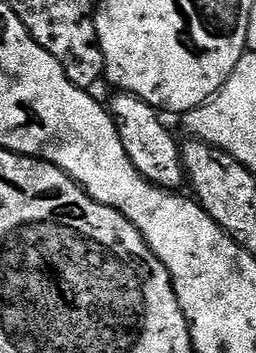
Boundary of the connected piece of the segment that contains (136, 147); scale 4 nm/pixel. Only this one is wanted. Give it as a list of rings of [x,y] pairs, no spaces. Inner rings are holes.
[[[128,92],[116,94],[112,104],[110,103],[110,111],[122,146],[130,162],[134,162],[138,174],[142,174],[142,178],[146,178],[152,184],[157,184],[160,188],[179,189],[179,184],[183,185],[186,180],[182,148],[178,140],[176,144],[171,130],[160,121],[161,113],[151,108],[146,102],[142,102],[142,98],[132,96]]]

